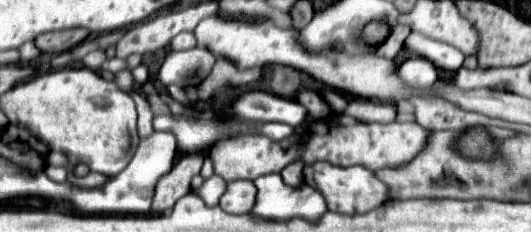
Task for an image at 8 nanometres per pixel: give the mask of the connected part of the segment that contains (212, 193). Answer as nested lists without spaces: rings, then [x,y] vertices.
[[[212,175],[210,179],[206,179],[204,185],[200,187],[200,197],[210,207],[218,205],[218,195],[222,193],[224,193],[224,179],[220,179],[218,175]]]

